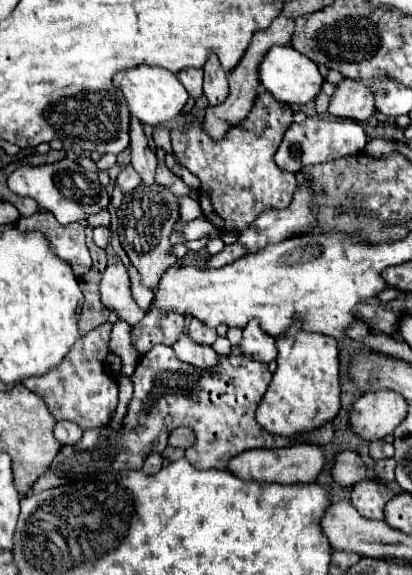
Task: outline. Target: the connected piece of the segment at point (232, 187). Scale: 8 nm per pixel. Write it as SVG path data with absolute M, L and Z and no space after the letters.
M263 93L255 101L243 125L229 127L227 137L221 141L209 139L197 119L189 119L185 129L171 131L175 157L201 179L201 211L217 229L241 233L261 211L289 207L297 181L293 173L285 173L275 165L273 155L283 139L283 133L293 123L293 113L293 107L283 105L269 93Z

